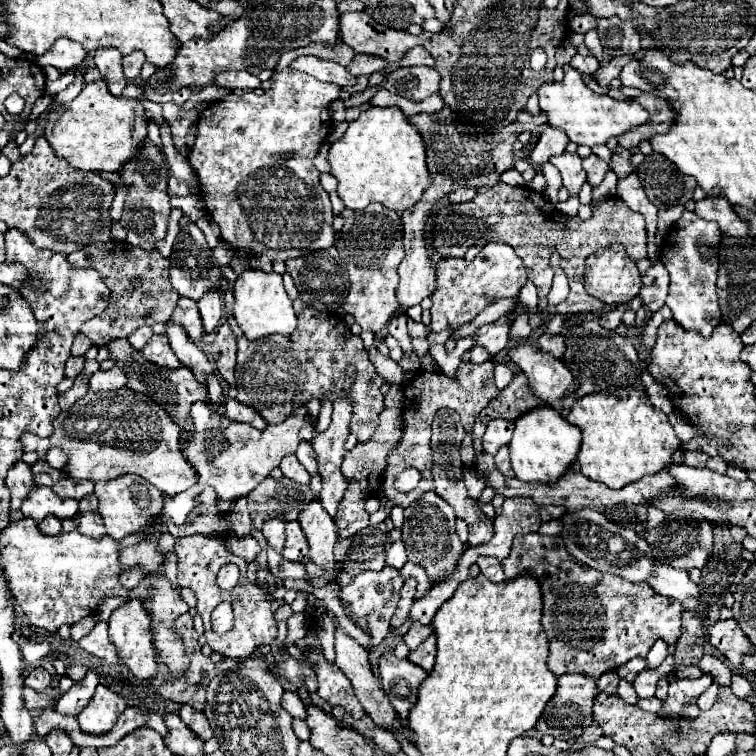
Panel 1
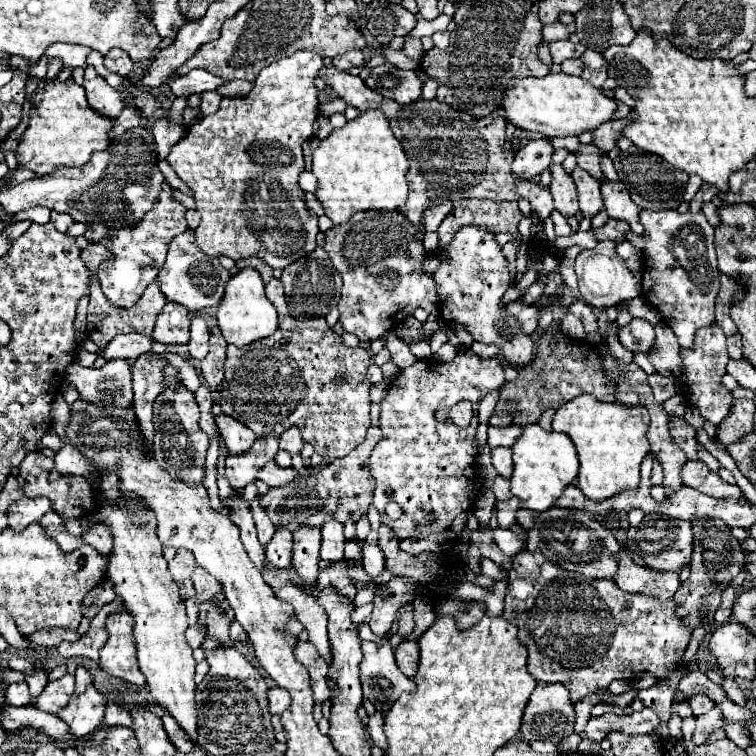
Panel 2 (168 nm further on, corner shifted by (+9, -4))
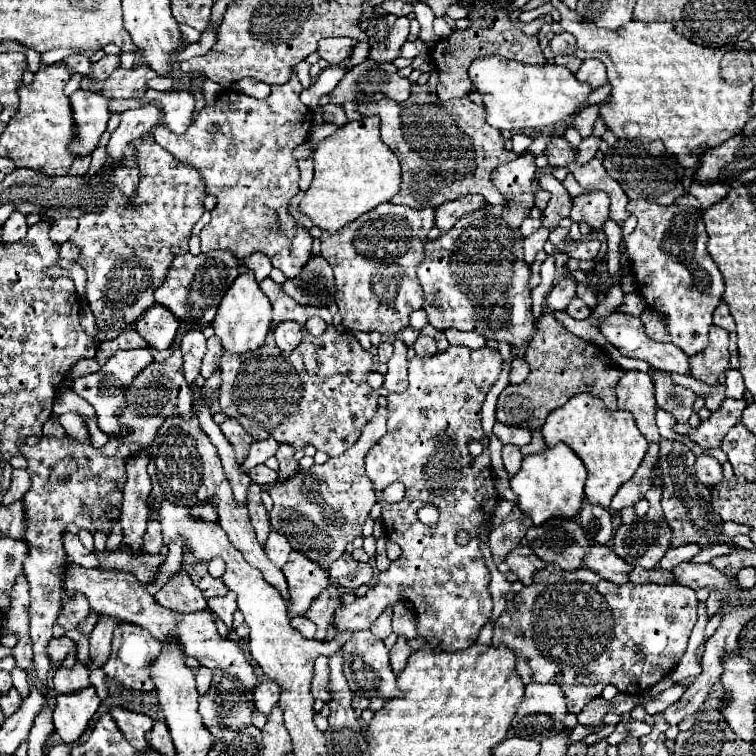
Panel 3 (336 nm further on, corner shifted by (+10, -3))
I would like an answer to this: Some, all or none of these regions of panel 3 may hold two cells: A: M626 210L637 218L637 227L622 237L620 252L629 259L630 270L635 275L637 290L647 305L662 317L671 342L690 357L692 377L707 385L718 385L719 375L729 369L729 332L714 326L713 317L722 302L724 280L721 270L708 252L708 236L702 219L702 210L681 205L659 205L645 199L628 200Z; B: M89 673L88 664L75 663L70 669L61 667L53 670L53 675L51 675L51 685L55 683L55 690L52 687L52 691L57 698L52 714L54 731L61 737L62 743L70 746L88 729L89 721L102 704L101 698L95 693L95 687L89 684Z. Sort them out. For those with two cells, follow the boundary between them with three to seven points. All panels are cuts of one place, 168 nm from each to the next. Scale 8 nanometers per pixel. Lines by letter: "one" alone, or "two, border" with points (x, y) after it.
A: two, border (713, 326), (709, 329), (708, 345), (690, 357)
B: two, border (90, 684), (71, 692), (55, 694)

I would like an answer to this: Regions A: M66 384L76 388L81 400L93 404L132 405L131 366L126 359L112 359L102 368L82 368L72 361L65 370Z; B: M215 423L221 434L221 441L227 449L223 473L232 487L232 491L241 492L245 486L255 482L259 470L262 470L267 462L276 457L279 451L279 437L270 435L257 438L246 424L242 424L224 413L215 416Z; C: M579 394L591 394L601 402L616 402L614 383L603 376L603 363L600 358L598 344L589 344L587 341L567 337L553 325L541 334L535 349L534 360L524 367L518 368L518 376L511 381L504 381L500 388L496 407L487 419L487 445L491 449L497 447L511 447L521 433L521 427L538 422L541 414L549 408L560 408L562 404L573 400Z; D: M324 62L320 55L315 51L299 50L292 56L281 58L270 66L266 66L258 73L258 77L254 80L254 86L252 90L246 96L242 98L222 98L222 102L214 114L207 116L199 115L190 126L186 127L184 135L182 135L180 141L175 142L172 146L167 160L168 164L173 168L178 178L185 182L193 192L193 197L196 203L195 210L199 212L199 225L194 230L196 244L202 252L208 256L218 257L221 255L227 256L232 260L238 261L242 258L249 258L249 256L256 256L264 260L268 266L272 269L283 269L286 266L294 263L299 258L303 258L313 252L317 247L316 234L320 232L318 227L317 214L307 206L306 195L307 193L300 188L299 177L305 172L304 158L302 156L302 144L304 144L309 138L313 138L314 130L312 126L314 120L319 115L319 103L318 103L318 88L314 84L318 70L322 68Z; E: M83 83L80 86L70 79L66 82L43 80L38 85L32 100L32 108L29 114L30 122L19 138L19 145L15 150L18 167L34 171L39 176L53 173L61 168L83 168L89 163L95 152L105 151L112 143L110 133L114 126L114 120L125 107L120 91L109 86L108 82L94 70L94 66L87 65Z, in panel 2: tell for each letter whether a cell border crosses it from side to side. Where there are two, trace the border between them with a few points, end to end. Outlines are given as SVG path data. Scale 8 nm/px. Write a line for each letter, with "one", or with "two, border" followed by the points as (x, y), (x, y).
A: one
B: two, border (257, 439), (245, 451), (227, 453)
C: two, border (489, 426), (512, 424), (521, 426)
D: one
E: two, border (82, 85), (88, 103), (102, 114), (115, 118)

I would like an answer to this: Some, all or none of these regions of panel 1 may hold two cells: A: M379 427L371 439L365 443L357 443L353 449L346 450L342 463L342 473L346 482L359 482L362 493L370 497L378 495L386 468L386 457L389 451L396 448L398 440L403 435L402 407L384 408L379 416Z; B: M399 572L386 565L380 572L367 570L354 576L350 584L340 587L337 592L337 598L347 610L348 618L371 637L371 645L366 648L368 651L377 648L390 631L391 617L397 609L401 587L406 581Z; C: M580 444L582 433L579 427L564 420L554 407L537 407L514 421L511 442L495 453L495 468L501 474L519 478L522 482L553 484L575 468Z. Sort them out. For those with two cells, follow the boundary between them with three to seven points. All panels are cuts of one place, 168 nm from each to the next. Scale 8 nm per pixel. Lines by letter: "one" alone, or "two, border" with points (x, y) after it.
A: one
B: one
C: two, border (508, 446), (510, 466), (514, 476)

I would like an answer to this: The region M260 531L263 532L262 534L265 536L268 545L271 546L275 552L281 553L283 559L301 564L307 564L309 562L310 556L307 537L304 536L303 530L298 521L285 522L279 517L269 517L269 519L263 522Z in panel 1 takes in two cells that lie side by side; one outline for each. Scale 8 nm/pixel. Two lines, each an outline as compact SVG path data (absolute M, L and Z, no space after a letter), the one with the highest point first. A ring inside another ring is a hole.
M269 517L269 519L263 522L263 526L260 531L263 532L265 540L268 545L277 553L281 553L284 548L284 531L286 529L286 522L281 518Z
M287 521L284 531L283 559L307 564L310 560L307 537L298 521Z

